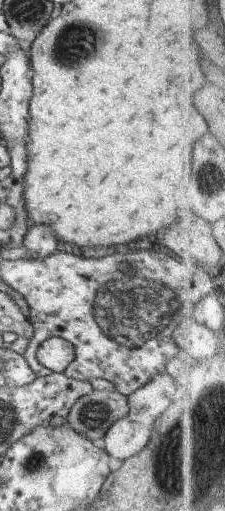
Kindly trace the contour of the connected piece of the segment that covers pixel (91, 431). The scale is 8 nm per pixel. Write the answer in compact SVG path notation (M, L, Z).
M94 389L91 394L81 396L74 406L69 410L67 416L67 422L70 426L81 435L86 436L92 442L96 440L102 440L102 437L106 434L108 428L112 426L118 419L126 417L129 411L129 402L127 396L124 396L121 392L108 390L101 391Z

